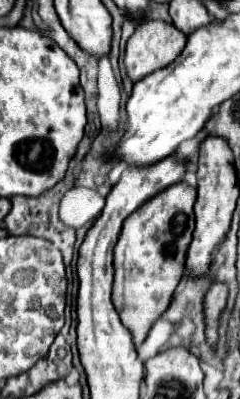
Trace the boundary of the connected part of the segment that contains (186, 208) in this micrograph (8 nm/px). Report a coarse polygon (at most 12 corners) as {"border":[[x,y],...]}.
{"border":[[181,181],[129,215],[113,305],[143,343],[183,277],[197,191]]}

